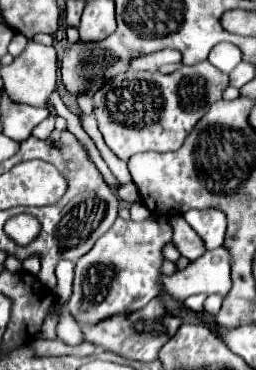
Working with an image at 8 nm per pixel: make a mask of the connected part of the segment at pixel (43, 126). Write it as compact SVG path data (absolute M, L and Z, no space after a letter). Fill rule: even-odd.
M49 115L45 121L41 121L41 123L33 129L33 135L39 137L39 139L45 139L53 129L55 129L55 115Z

